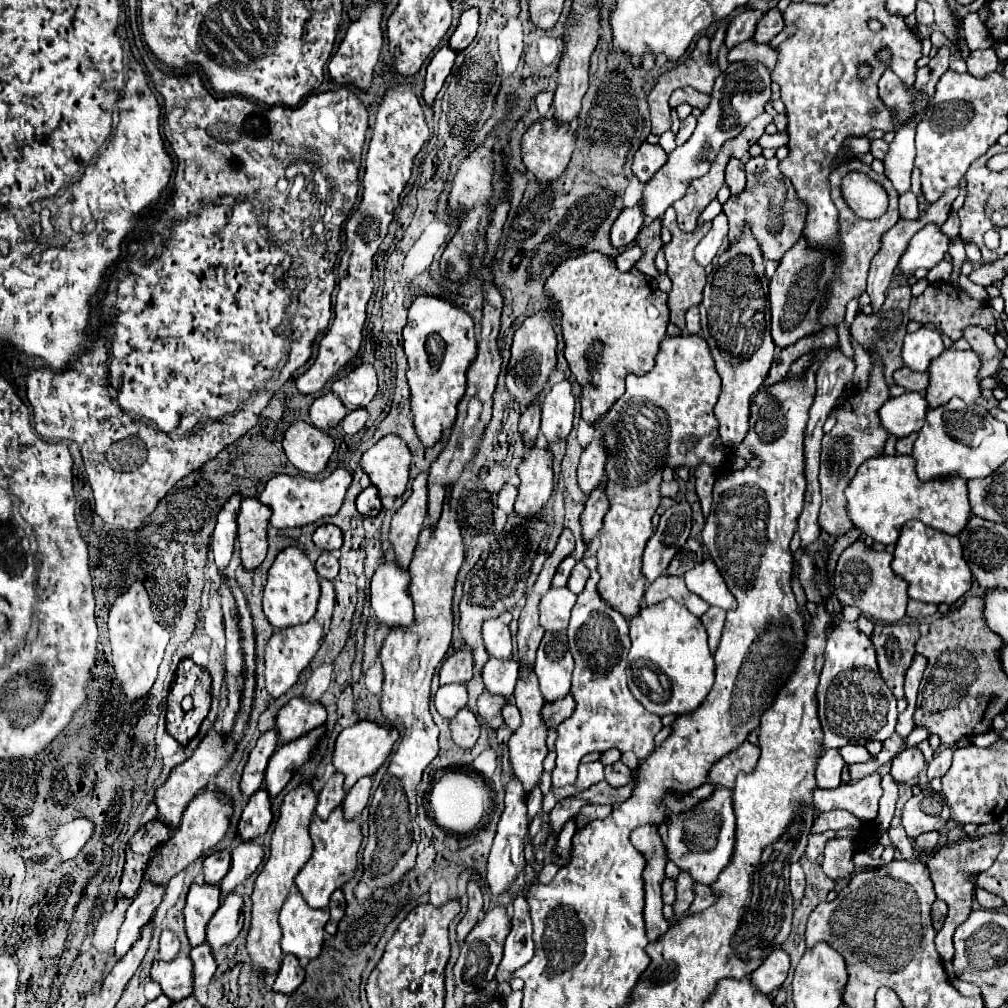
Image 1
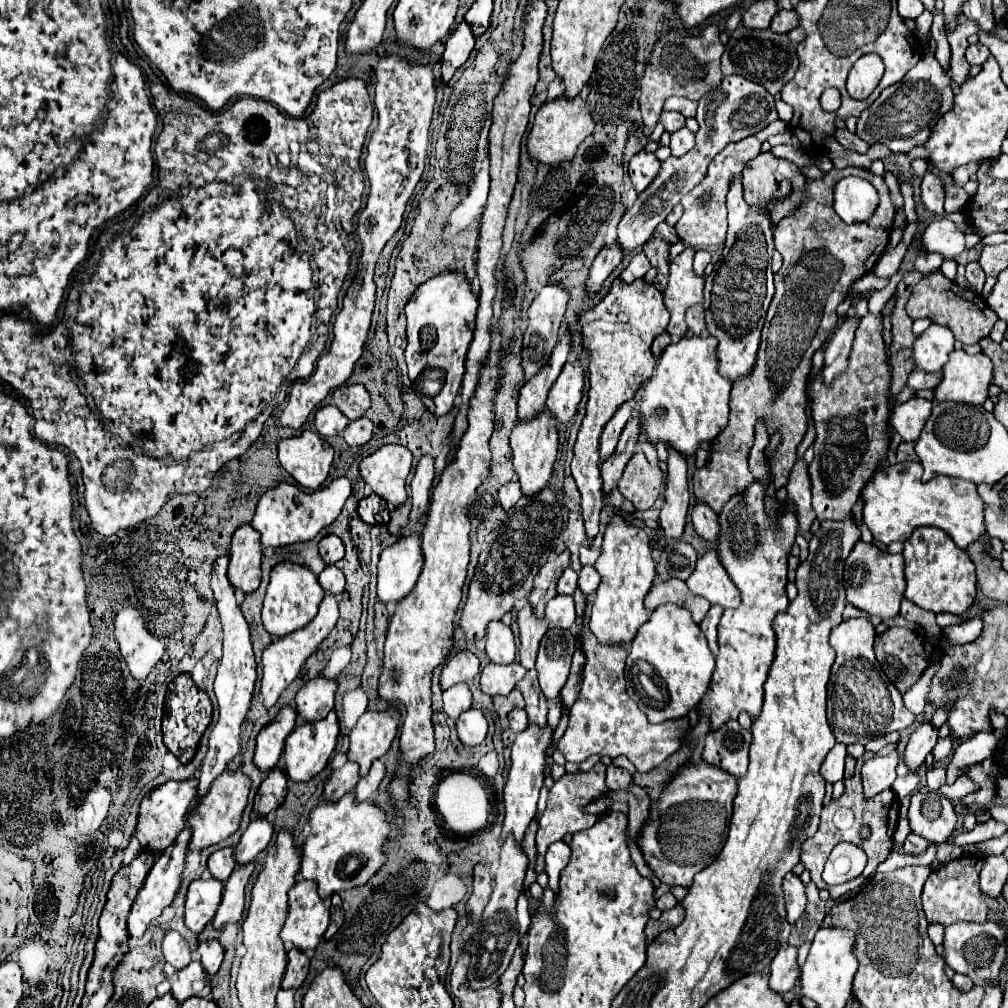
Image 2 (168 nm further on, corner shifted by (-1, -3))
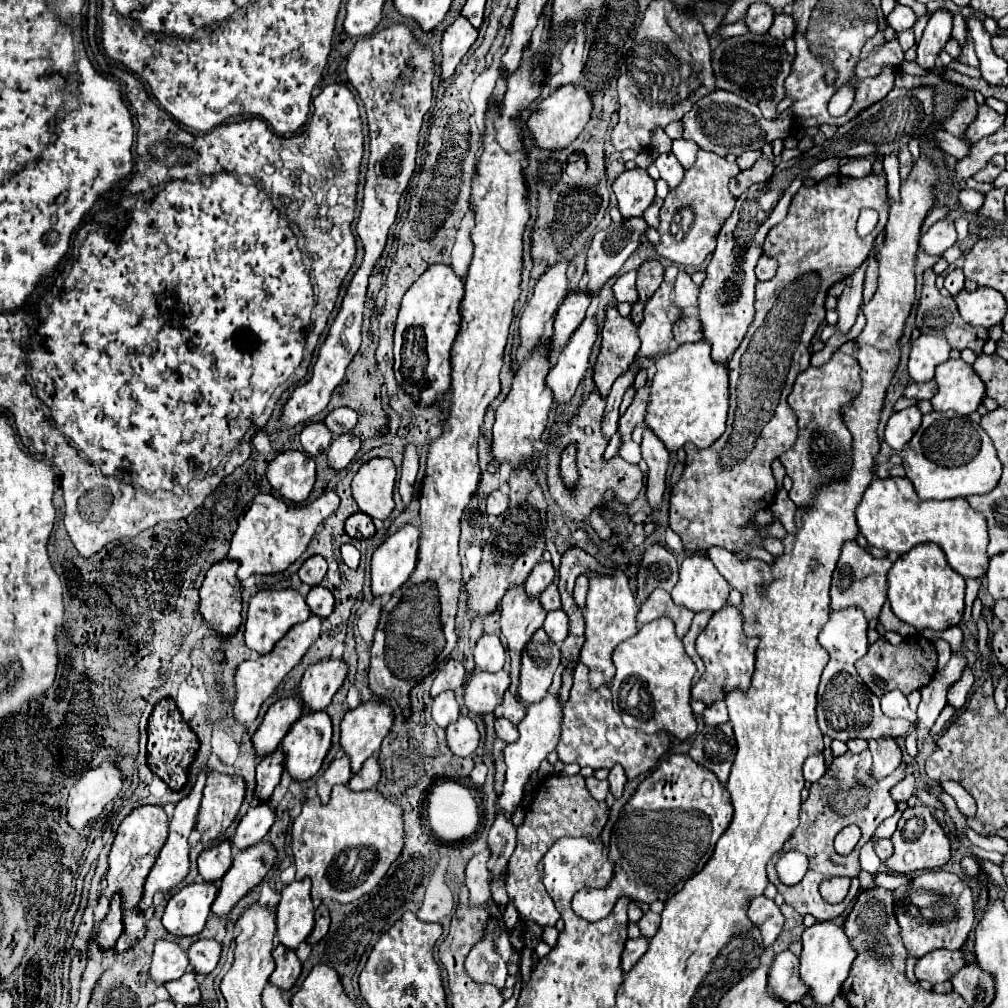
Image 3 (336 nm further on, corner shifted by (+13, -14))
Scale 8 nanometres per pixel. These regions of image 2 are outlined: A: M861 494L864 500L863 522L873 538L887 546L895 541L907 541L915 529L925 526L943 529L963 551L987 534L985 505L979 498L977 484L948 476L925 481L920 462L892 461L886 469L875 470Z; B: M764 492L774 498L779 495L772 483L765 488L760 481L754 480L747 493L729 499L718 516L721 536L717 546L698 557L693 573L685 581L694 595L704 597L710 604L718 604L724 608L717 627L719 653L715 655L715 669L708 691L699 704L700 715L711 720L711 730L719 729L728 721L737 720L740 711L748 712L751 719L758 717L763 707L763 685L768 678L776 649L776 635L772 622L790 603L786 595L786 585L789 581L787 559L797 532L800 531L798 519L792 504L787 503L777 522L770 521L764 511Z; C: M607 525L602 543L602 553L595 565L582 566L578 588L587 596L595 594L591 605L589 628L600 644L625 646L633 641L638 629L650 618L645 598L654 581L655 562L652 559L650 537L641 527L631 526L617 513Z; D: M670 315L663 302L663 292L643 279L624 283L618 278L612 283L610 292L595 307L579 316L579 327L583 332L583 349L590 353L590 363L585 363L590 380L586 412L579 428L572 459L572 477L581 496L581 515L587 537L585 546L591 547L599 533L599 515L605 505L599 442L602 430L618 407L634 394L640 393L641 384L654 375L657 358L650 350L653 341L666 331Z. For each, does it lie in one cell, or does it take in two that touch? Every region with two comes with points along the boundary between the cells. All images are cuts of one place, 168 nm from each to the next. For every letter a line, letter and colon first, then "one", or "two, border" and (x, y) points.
A: one
B: two, border (714, 547), (721, 564), (740, 593), (740, 603), (736, 607), (727, 607), (724, 610)
C: two, border (595, 565), (595, 570), (600, 576), (599, 584), (594, 591), (595, 593)
D: one

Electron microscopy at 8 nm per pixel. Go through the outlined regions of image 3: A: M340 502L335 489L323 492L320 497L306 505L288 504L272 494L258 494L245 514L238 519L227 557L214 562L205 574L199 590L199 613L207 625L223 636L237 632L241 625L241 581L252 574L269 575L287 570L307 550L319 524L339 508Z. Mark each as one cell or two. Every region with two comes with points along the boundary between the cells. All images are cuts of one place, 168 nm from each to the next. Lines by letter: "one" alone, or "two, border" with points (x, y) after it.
A: two, border (227, 557), (237, 563), (235, 575), (240, 581)

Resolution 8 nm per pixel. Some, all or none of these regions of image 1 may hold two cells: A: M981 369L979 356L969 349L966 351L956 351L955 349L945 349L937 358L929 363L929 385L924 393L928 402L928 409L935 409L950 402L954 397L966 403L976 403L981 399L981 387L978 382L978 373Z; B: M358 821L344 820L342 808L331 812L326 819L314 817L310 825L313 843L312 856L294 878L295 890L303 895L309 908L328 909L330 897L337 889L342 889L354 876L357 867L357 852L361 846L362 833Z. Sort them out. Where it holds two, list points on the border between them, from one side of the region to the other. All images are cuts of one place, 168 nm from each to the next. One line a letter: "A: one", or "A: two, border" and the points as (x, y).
A: one
B: one

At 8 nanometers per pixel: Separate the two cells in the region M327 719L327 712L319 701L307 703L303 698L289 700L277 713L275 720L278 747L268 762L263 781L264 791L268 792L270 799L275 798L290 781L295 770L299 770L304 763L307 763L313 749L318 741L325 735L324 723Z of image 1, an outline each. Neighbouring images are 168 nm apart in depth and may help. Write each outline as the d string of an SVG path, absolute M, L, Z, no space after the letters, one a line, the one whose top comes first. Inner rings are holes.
M303 698L289 700L277 713L275 720L278 745L293 742L320 727L327 719L327 712L319 701L307 703Z
M321 725L309 734L276 747L268 762L263 781L264 791L270 799L275 798L290 781L295 770L307 763L318 741L325 735L325 727Z

